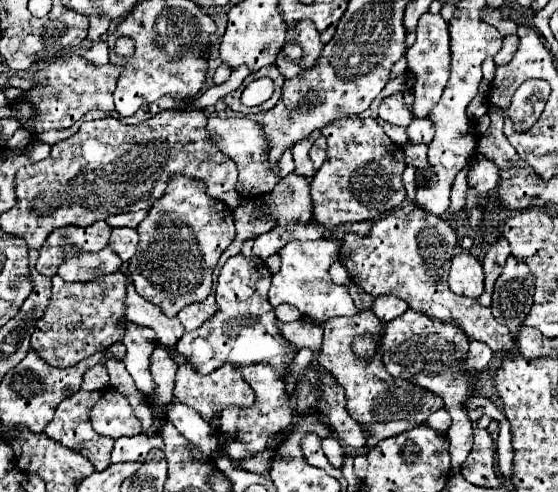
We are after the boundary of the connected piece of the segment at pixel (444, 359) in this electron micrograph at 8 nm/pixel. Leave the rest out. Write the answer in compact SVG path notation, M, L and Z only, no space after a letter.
M409 309L401 317L385 323L381 351L383 351L383 365L389 375L407 379L407 381L443 397L445 409L449 411L449 415L453 419L447 439L449 439L451 469L457 471L473 447L473 425L467 417L467 411L463 409L463 399L473 395L473 381L475 381L475 377L471 373L467 373L467 369L465 369L465 359L469 353L469 339L465 335L461 335L459 327L451 327L449 323L433 321L425 315Z

